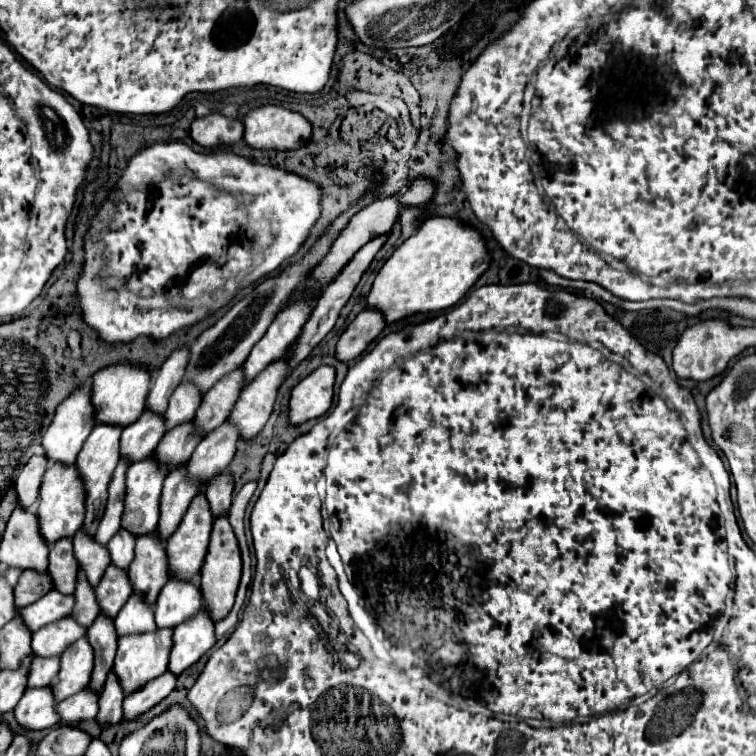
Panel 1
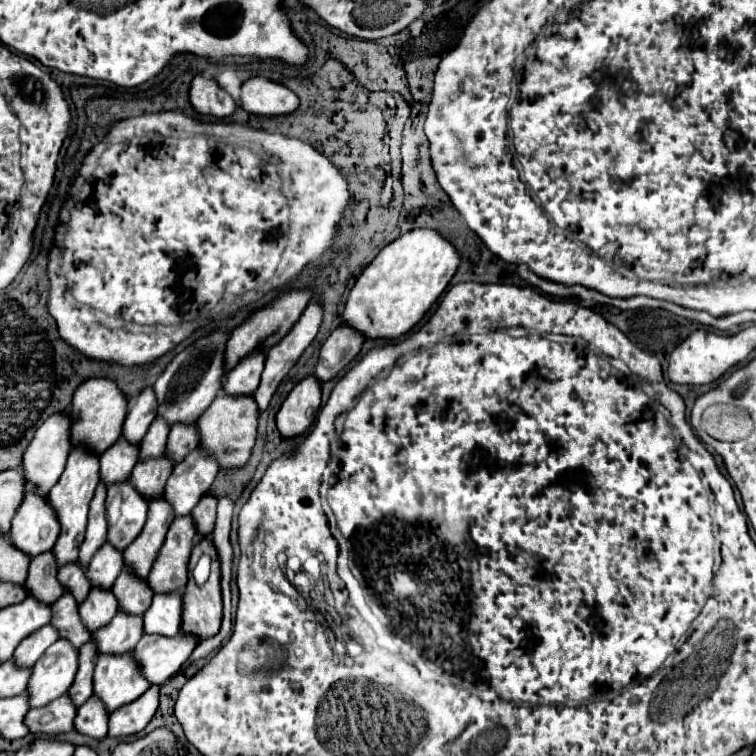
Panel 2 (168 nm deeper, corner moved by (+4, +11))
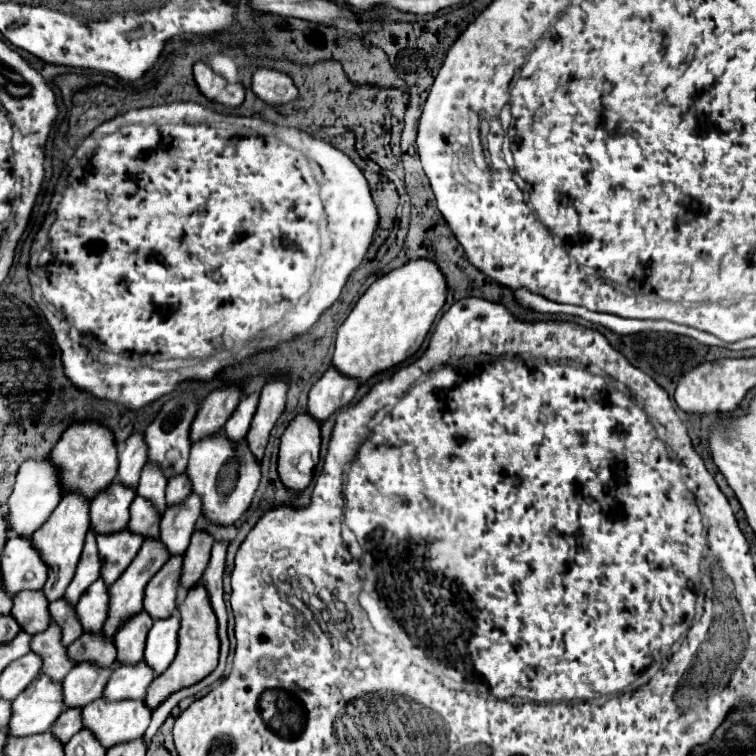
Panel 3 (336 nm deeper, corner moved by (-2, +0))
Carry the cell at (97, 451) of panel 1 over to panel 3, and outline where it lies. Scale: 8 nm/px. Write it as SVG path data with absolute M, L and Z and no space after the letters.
M68 492L60 500L56 510L50 514L50 518L32 534L32 542L40 552L40 556L44 556L44 562L48 566L48 580L44 584L44 594L48 596L50 602L64 596L68 584L72 582L78 560L82 556L88 528L90 528L90 500L80 492Z

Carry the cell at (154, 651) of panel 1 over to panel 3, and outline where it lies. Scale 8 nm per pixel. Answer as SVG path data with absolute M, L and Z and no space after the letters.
M96 698L82 710L84 728L92 730L104 748L140 738L150 724L150 716L152 708L144 700Z

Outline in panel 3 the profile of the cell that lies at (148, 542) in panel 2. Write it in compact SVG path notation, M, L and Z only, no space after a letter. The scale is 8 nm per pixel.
M148 536L148 540L144 540L138 556L132 560L132 564L124 570L124 574L110 586L110 616L102 628L102 632L106 634L106 638L112 640L114 632L120 628L120 624L142 610L142 600L144 600L144 588L148 584L148 580L152 580L152 576L166 564L166 560L170 558L168 554L168 548L164 546L164 542L160 538L152 538Z

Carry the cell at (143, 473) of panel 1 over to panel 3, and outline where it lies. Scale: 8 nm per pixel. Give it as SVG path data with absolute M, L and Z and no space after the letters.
M122 528L118 532L108 532L104 536L98 536L96 540L100 548L100 560L102 560L100 574L106 584L114 584L116 578L128 568L128 564L138 554L144 536L128 528Z

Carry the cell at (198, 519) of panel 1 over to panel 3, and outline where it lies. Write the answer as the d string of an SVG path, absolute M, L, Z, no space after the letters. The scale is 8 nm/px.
M172 556L160 572L148 582L144 592L144 610L152 618L168 618L176 610L176 596L180 588L182 556Z

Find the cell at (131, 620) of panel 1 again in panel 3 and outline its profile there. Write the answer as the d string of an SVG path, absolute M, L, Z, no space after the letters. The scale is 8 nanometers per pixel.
M82 662L76 664L64 678L64 704L68 708L72 706L86 706L92 700L100 698L104 692L104 686L108 684L108 678L116 668L120 668L122 662L112 662L110 666L102 668L94 662Z

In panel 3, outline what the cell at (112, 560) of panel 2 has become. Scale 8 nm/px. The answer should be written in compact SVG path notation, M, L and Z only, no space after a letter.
M98 578L96 584L92 584L76 604L76 612L80 612L80 622L84 624L84 630L98 632L104 626L108 618L108 602L108 584Z

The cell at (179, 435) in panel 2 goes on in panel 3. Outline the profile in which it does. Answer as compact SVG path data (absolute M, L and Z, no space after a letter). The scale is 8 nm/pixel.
M186 472L170 476L168 478L168 486L166 486L166 502L168 504L180 502L180 500L184 500L188 496L190 490L192 490L192 482L188 480Z

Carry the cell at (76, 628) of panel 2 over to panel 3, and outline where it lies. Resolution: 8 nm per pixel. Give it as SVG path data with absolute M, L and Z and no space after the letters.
M52 622L50 628L32 640L32 650L44 656L44 674L54 680L62 680L72 668L74 662L66 654L66 646L62 644L62 628Z

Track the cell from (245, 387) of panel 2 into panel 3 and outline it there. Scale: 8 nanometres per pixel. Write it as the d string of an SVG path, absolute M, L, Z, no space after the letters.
M252 392L248 396L244 396L240 400L240 404L236 406L236 410L232 412L232 416L228 418L226 426L224 426L224 432L230 440L240 440L246 436L248 428L250 428L250 422L254 418L254 412L256 412L256 406L258 406L258 392Z

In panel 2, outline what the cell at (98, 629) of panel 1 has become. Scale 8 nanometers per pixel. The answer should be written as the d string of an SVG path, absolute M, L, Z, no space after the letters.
M88 641L80 649L78 673L74 677L72 687L68 689L68 697L76 707L84 705L92 695L92 673L94 673L94 661L96 661L94 657L96 657L96 645L94 641Z

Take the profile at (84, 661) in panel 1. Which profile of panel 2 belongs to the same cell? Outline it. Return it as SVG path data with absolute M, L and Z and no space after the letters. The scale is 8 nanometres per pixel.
M58 639L34 663L26 685L30 707L44 707L70 689L74 673L78 671L78 651L66 641Z

